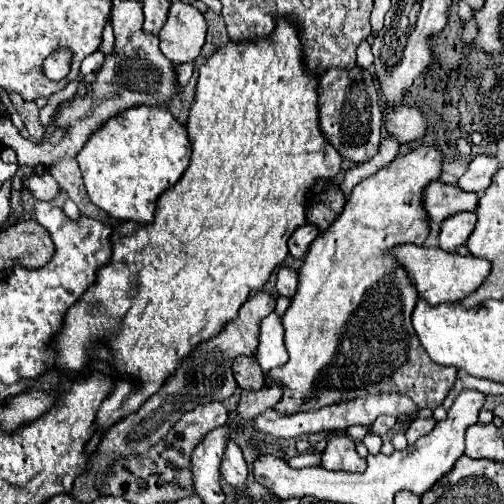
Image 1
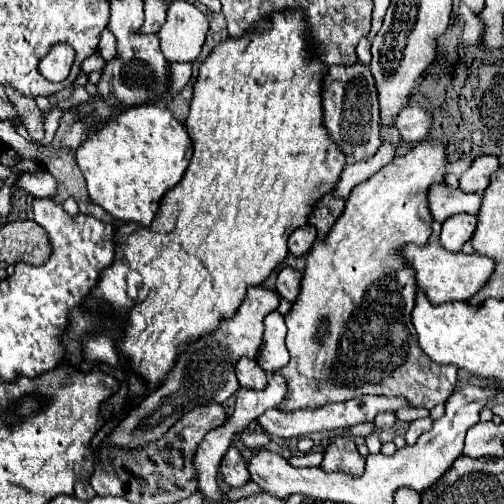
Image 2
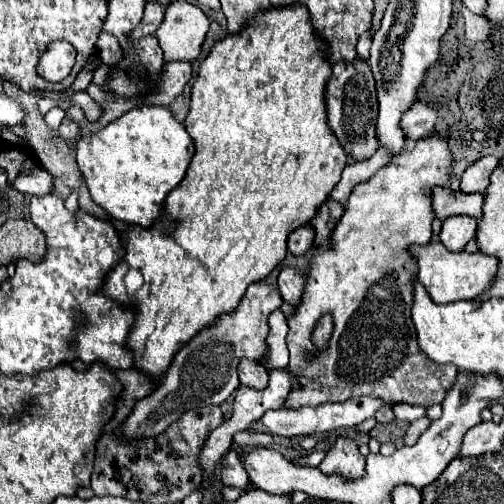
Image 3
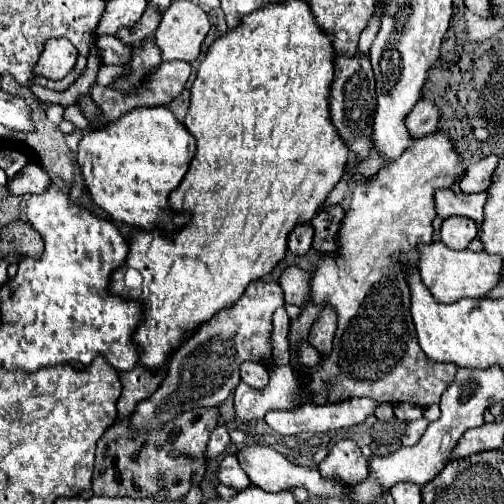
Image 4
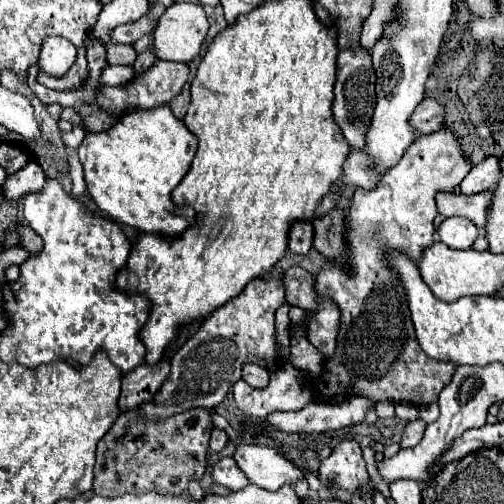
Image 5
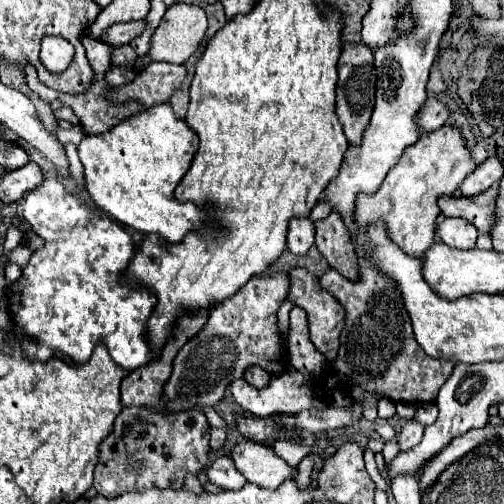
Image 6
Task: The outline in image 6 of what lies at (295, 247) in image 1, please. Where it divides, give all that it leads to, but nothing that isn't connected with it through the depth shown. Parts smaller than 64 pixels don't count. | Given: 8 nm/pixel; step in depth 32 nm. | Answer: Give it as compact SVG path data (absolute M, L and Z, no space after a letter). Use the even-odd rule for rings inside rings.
M294 218L288 226L288 250L304 256L314 244L314 222L308 218Z

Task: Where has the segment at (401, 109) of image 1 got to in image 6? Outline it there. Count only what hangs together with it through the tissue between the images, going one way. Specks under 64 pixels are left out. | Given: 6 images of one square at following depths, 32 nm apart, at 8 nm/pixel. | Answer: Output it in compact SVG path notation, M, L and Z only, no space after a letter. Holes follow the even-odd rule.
M428 98L420 108L420 112L416 114L414 122L422 132L434 132L446 124L446 118L448 118L448 108L436 98Z

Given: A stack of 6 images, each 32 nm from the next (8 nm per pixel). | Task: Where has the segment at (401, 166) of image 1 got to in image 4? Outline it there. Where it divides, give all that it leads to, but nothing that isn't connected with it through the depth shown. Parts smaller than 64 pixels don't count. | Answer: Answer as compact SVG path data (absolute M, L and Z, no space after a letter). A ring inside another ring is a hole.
M442 132L428 134L412 142L404 154L380 168L376 176L372 176L366 184L356 184L340 230L336 234L338 250L332 254L320 254L312 278L310 278L310 300L300 308L300 316L290 320L290 366L294 370L304 370L304 390L298 394L300 404L328 404L342 402L354 396L368 396L380 402L408 402L414 406L428 408L430 404L438 404L444 390L452 384L456 376L454 364L440 364L428 360L418 346L414 322L410 316L410 286L406 280L404 264L416 268L418 252L416 246L432 242L432 220L436 218L434 210L434 190L450 188L462 176L460 160L454 152L450 138ZM332 308L336 310L338 328L332 342L332 352L324 354L322 360L314 368L304 368L300 364L298 346L302 342L308 344L308 334L320 310Z

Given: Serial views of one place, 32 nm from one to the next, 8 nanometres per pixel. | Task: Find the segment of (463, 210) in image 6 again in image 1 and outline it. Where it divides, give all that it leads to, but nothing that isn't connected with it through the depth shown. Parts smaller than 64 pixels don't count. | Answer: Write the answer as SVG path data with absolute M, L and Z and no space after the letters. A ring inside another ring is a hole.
M434 180L428 184L422 192L422 206L428 212L430 222L440 224L444 218L462 212L462 210L476 210L478 196L464 192L456 186L444 184L440 180Z

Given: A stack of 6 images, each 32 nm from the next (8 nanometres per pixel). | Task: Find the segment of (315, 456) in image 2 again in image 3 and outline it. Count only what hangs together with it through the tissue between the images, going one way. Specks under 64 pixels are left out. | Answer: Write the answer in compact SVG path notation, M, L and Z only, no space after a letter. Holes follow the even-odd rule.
M315 451L312 454L304 457L300 457L299 459L293 460L292 463L297 466L314 466L318 467L324 456L326 455L326 451Z

